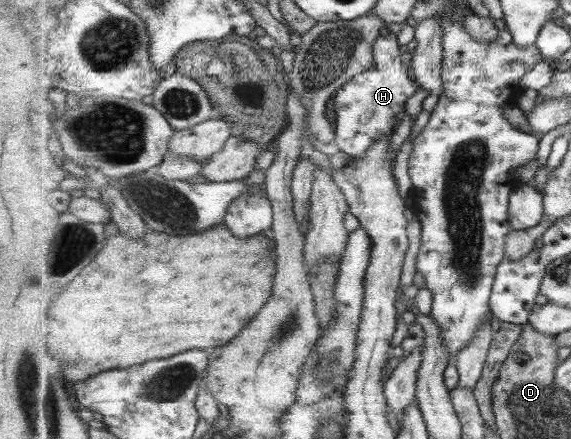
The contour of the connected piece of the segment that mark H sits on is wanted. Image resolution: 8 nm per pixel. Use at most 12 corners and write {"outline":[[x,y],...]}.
{"outline":[[397,35],[334,96],[339,150],[359,157],[395,133],[421,89]]}

